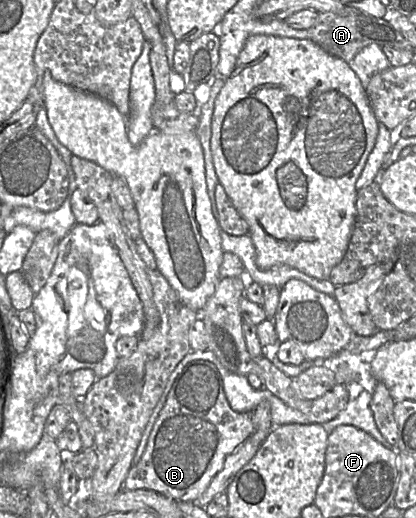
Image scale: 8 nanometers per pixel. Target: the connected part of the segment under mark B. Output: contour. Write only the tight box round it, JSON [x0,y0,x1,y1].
[122,361,254,502]

